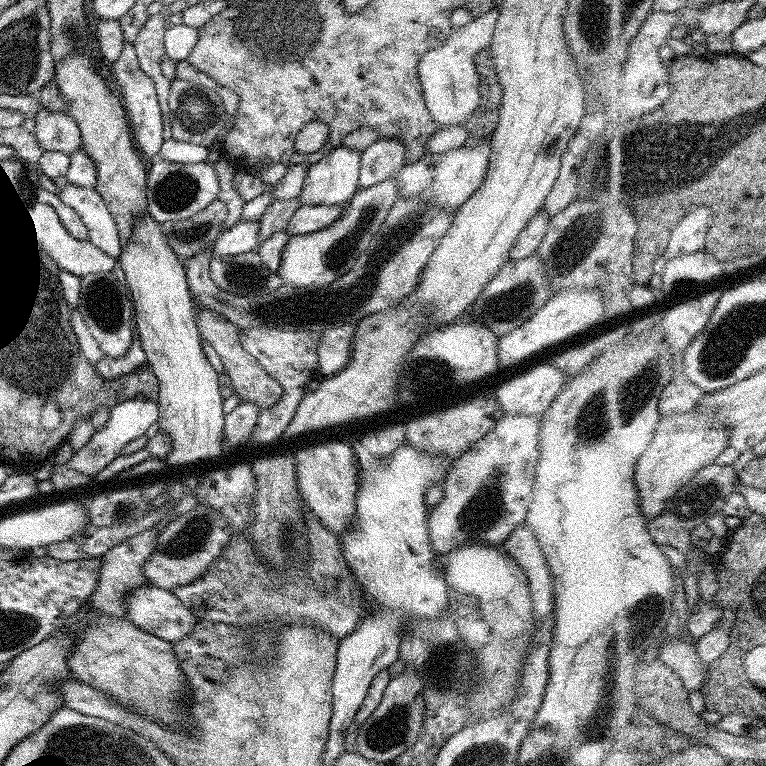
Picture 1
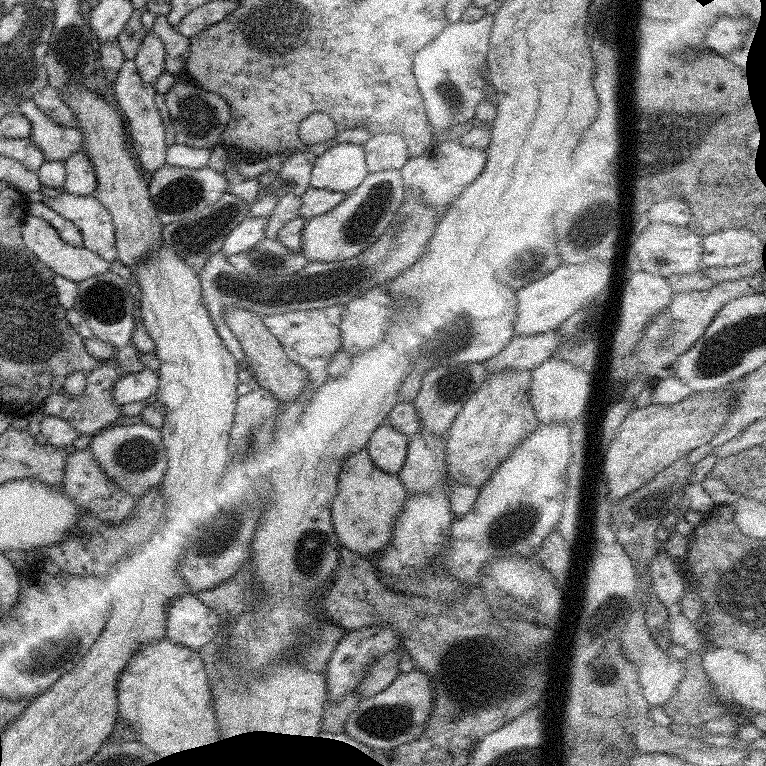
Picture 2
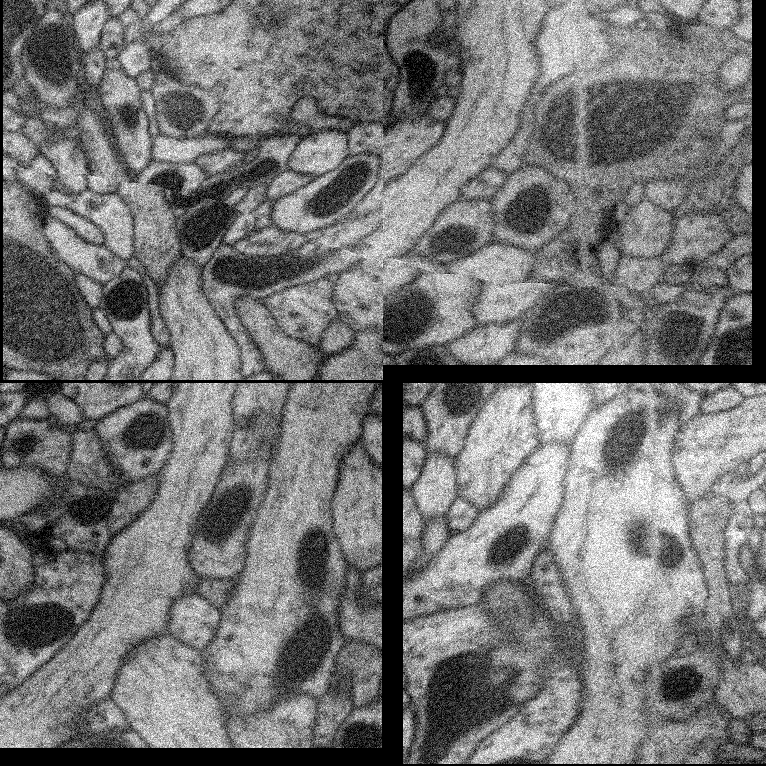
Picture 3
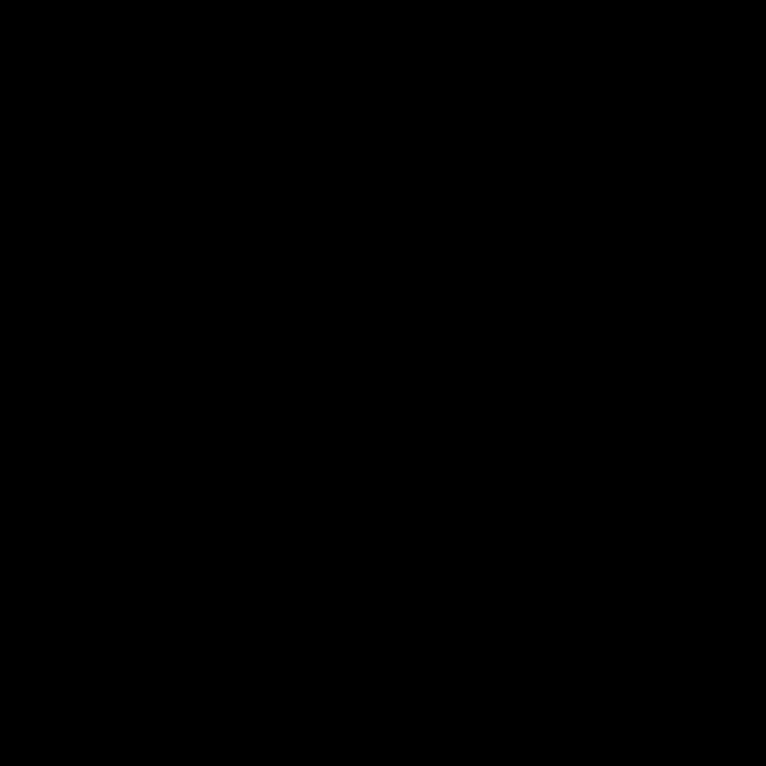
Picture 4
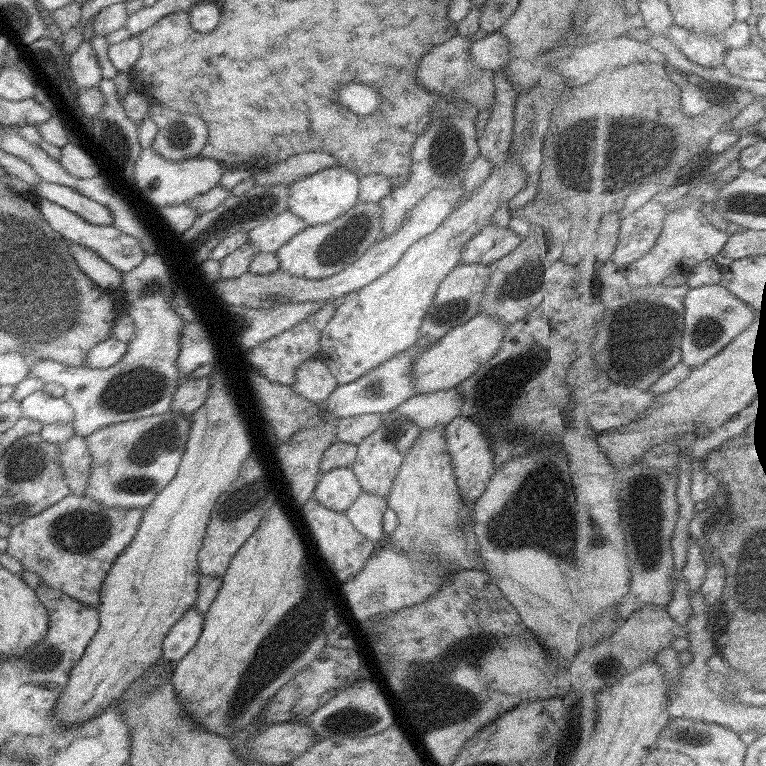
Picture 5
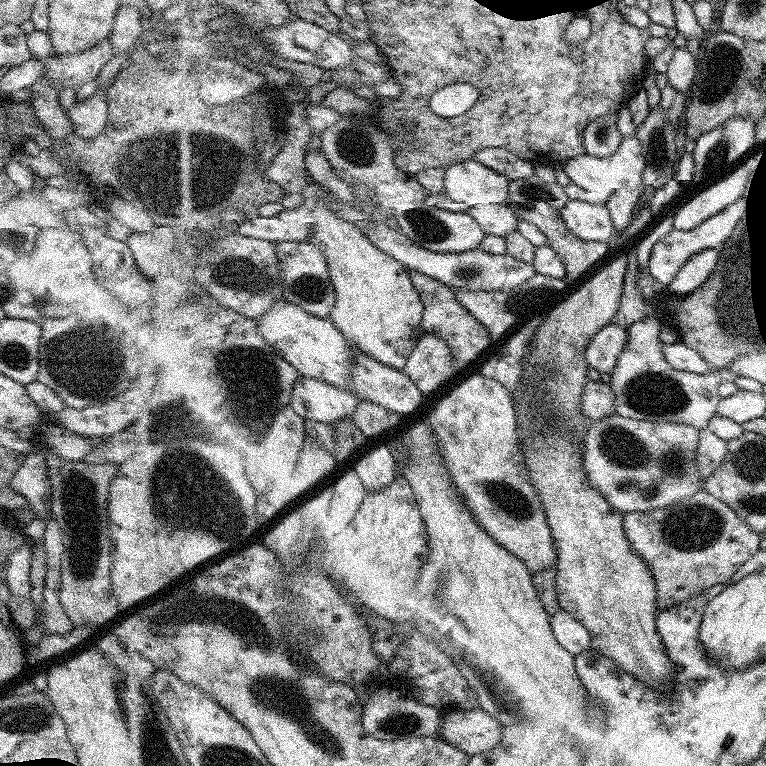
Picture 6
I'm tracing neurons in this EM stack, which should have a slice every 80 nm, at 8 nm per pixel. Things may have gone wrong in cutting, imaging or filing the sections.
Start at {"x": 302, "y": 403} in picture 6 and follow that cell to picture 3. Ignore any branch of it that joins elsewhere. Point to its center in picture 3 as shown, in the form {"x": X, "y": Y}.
{"x": 487, "y": 345}

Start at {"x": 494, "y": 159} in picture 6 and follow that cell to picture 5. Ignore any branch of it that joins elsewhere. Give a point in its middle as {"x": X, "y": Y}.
{"x": 307, "y": 163}

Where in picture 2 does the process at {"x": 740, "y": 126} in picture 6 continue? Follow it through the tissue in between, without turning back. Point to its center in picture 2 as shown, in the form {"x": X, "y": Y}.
{"x": 79, "y": 179}

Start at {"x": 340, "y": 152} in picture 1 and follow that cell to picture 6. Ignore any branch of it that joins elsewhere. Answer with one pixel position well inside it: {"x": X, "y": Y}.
{"x": 481, "y": 190}

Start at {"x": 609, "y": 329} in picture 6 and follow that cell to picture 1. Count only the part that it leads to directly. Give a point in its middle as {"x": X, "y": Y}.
{"x": 130, "y": 421}

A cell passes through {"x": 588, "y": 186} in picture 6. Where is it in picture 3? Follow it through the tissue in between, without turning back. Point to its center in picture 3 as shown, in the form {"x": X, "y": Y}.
{"x": 185, "y": 149}

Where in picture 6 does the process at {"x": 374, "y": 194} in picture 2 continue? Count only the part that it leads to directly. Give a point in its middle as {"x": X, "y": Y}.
{"x": 441, "y": 231}

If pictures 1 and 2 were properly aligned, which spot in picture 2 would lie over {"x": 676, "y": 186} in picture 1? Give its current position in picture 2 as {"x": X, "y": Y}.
{"x": 652, "y": 167}

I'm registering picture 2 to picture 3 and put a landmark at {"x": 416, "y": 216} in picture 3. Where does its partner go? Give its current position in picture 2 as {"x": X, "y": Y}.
{"x": 464, "y": 260}

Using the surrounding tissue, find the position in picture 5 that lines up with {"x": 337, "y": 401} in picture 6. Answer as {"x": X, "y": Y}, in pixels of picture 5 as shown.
{"x": 406, "y": 412}

